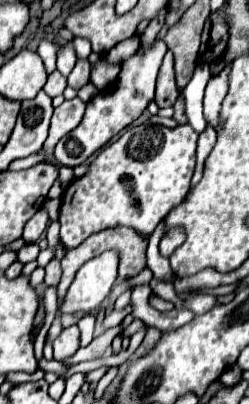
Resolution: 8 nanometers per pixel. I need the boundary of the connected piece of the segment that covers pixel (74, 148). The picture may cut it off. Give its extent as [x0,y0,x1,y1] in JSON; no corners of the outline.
[55,39,167,169]

